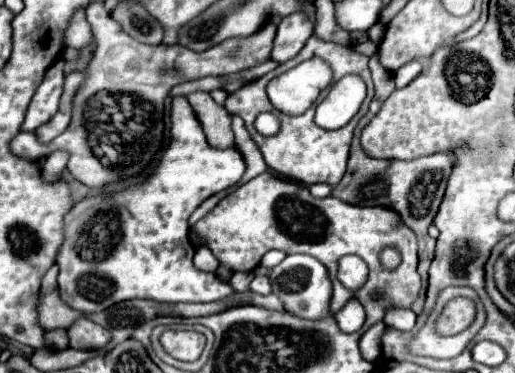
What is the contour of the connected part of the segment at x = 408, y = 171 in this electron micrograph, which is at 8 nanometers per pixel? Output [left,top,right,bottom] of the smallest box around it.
[332,52,456,288]

